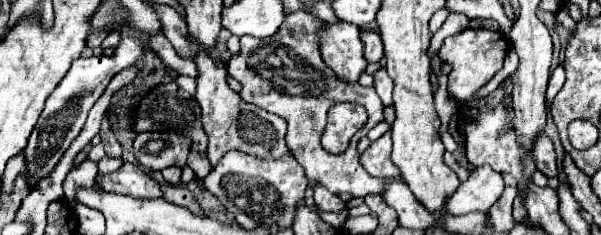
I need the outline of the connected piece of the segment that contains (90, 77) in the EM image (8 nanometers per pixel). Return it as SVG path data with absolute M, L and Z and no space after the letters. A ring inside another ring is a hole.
M124 36L118 44L118 48L114 50L114 56L80 56L78 62L72 64L68 76L62 80L62 84L58 84L58 88L52 92L52 96L46 100L46 108L38 120L38 124L34 126L28 146L24 150L26 156L26 176L28 176L28 186L30 190L38 188L38 184L52 172L52 168L60 162L60 158L64 156L66 148L74 142L74 138L78 136L78 132L82 130L86 116L90 112L90 108L94 106L94 102L102 96L102 92L106 90L108 82L112 80L114 74L118 74L120 70L132 66L142 54L144 50L150 50L154 54L158 54L168 66L172 66L174 70L178 70L180 74L188 74L192 78L198 76L198 68L194 62L190 60L182 60L174 46L166 40L166 36L150 36L148 40L140 38L140 36Z

